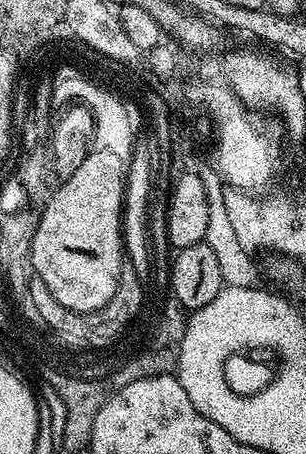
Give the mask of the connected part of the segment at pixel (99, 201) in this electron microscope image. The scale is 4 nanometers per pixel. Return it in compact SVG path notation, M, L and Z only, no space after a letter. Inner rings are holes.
M94 148L83 158L79 167L64 178L61 186L52 190L52 196L41 210L40 221L32 230L31 264L34 274L42 277L47 291L71 312L95 312L107 304L116 293L123 260L123 242L117 230L117 198L125 192L127 165L114 152Z

